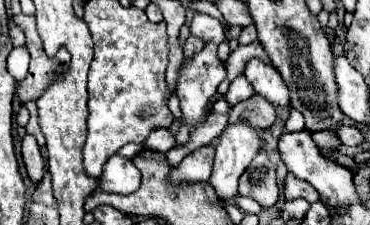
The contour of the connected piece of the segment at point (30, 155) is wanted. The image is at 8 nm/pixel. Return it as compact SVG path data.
M25 134L21 154L23 154L23 160L25 160L27 174L29 174L31 182L37 184L37 182L41 180L41 176L45 174L45 162L43 162L43 158L41 158L39 144L37 144L37 140L35 140L33 134Z

